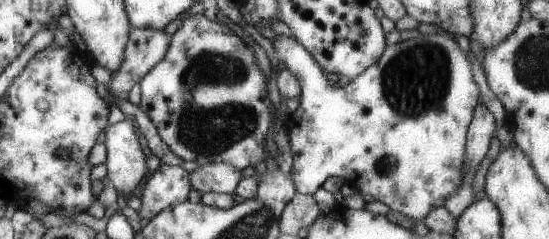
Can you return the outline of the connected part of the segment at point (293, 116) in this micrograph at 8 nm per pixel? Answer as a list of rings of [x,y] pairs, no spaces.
[[[438,34],[421,35],[411,40],[400,40],[395,45],[386,46],[380,59],[367,71],[352,79],[346,87],[331,84],[326,78],[327,73],[294,38],[278,35],[273,45],[281,61],[281,67],[287,68],[298,79],[301,88],[300,107],[288,115],[289,122],[287,123],[290,137],[289,153],[294,158],[291,177],[296,192],[313,195],[323,187],[323,183],[330,177],[339,176],[348,183],[355,184],[361,194],[372,195],[374,199],[386,204],[391,210],[400,212],[414,220],[425,219],[432,209],[445,205],[445,201],[460,187],[460,182],[463,181],[467,133],[473,118],[473,111],[480,103],[480,91],[471,72],[471,63],[467,61],[465,52],[459,48],[452,37]]]

